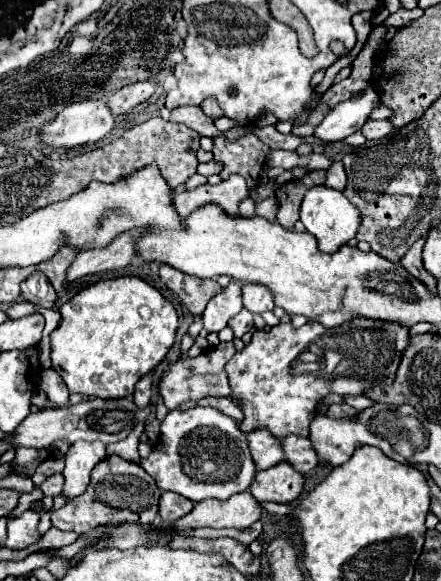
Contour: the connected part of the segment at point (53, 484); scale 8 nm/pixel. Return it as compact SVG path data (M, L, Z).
M62 472L48 476L48 478L40 484L44 496L52 496L52 498L62 492L62 486L64 486L64 476L62 476Z

